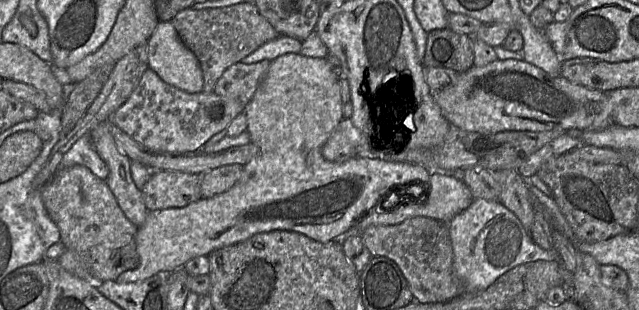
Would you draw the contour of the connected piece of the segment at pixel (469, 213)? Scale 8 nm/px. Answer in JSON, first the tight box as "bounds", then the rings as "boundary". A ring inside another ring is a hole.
{"bounds":[448,199,559,292],"boundary":[[[474,199],[472,204],[448,222],[450,241],[453,248],[453,270],[461,284],[462,292],[475,292],[489,287],[499,276],[510,269],[534,261],[559,260],[559,255],[552,250],[544,250],[533,242],[513,212],[498,201]]]}

